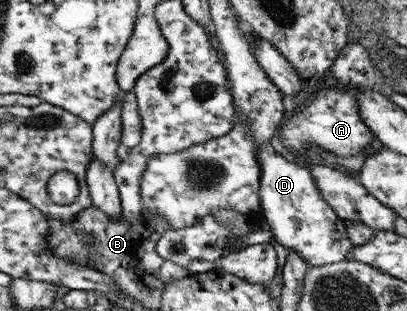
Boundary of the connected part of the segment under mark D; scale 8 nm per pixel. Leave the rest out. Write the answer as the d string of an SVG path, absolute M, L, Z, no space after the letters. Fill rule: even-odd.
M263 143L258 148L258 163L261 167L260 201L262 216L265 217L266 222L271 227L271 233L275 236L276 241L287 250L292 250L304 258L309 268L333 264L342 260L353 260L352 248L354 244L347 238L346 222L339 218L323 200L309 169L286 160L273 149L271 143Z

